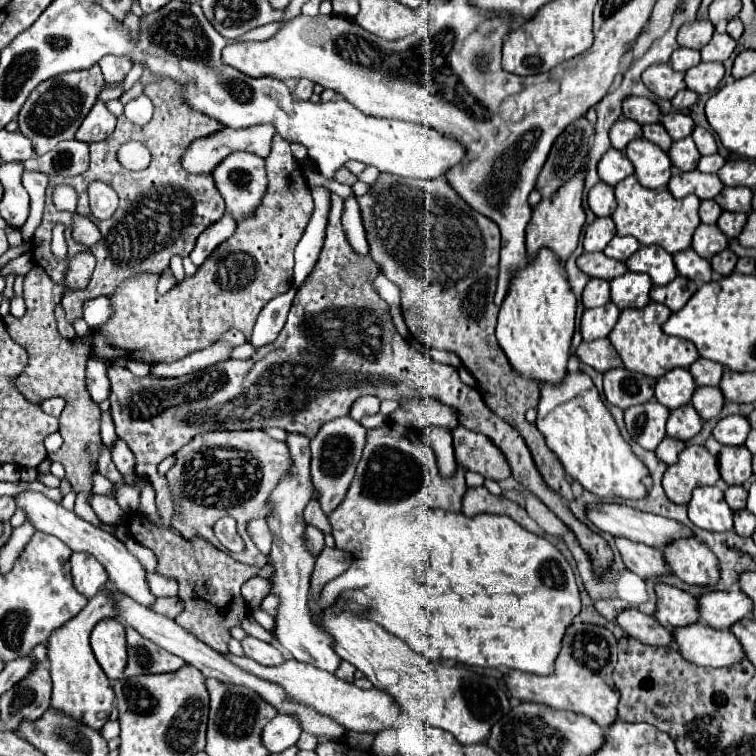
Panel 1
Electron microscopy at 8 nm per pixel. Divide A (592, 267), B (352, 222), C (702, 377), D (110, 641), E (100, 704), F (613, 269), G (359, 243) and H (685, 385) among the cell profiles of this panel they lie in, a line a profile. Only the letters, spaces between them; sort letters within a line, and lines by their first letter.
A F
B G
C
D
E
H

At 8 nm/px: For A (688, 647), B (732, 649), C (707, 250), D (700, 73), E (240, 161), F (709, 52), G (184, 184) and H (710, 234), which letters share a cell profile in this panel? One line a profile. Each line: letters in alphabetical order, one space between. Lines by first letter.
A B
C H
D
E
F
G

